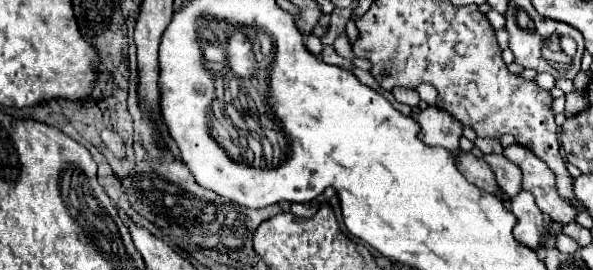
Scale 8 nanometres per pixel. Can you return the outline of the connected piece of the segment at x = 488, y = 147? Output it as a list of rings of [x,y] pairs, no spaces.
[[[478,137],[478,139],[474,141],[474,145],[476,145],[484,155],[488,155],[488,153],[502,153],[502,149],[504,149],[498,139],[482,139],[482,137]]]

